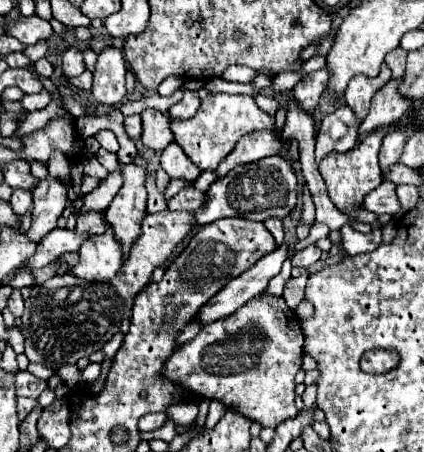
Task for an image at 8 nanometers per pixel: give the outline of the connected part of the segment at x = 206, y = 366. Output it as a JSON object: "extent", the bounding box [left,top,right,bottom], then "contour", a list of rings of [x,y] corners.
{"extent":[162,295,304,429],"contour":[[[260,295],[250,299],[250,303],[240,307],[230,317],[206,325],[192,341],[176,349],[174,355],[170,355],[166,361],[166,367],[162,367],[162,375],[170,381],[182,383],[182,387],[198,397],[222,401],[228,409],[258,421],[262,427],[276,429],[276,425],[282,421],[298,415],[294,405],[294,377],[302,365],[302,345],[304,335],[300,331],[298,315],[284,303],[282,297]]]}

